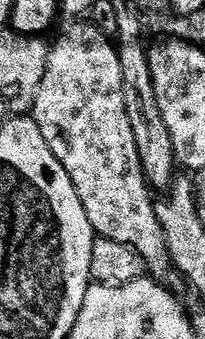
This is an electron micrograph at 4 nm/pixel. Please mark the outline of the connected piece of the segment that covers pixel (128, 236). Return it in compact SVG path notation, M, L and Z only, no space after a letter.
M76 21L69 27L72 28L56 44L51 44L46 73L34 91L36 100L32 103L31 118L36 120L38 129L42 129L42 137L46 137L46 145L50 145L54 157L58 157L66 173L70 173L70 181L74 181L78 197L86 209L86 217L90 217L90 225L97 236L130 245L130 249L144 258L145 268L153 276L164 277L160 275L173 270L172 259L168 255L164 230L156 216L153 192L140 164L138 145L134 145L134 129L130 129L130 117L126 117L117 44L90 21Z

